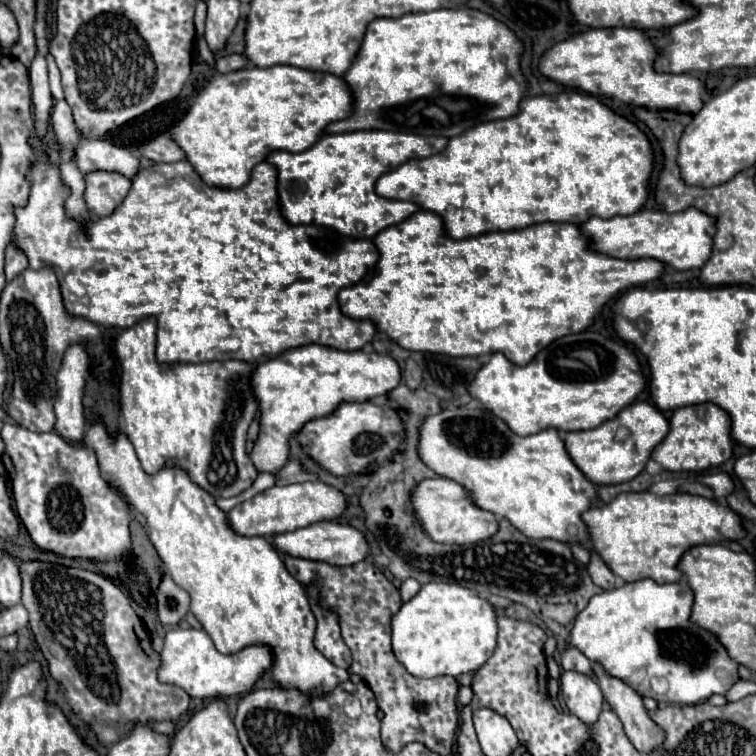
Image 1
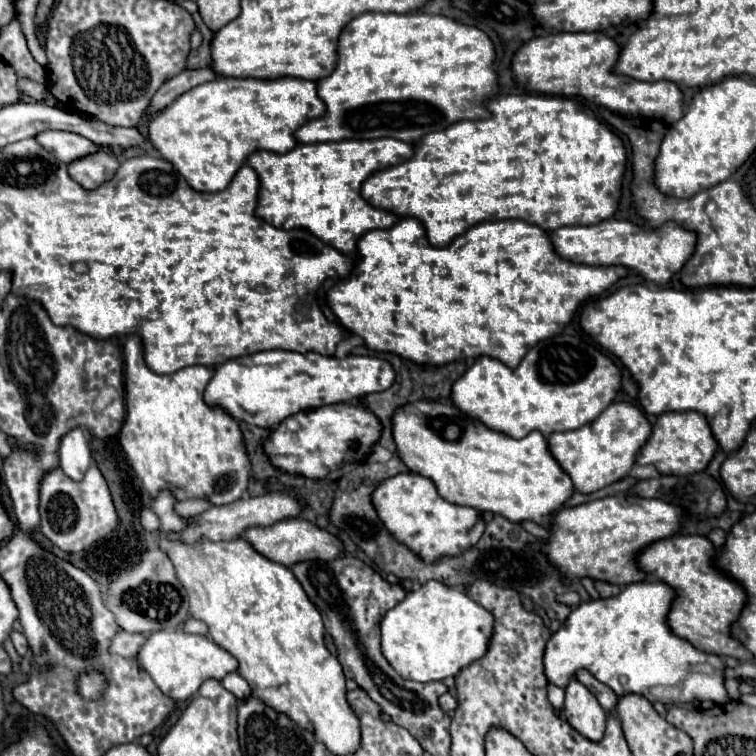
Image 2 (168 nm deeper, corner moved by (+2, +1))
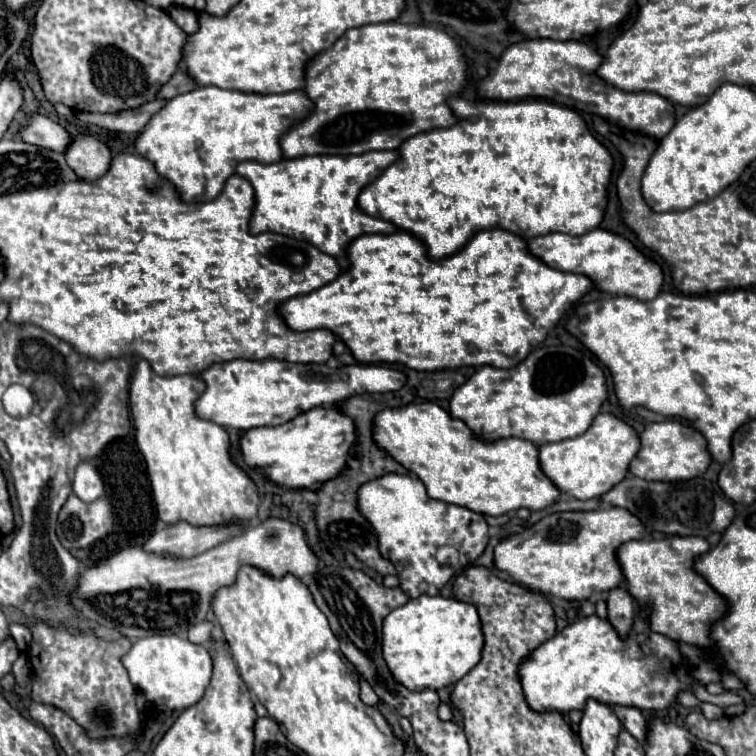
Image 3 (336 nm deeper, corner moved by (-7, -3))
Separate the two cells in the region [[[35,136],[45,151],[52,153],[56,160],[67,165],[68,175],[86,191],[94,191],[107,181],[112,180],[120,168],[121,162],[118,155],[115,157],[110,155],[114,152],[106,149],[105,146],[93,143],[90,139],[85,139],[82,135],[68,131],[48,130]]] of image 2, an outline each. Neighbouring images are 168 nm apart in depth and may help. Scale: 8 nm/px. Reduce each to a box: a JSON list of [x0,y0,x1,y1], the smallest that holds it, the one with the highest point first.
[[35,130,106,165],[67,149,121,191]]

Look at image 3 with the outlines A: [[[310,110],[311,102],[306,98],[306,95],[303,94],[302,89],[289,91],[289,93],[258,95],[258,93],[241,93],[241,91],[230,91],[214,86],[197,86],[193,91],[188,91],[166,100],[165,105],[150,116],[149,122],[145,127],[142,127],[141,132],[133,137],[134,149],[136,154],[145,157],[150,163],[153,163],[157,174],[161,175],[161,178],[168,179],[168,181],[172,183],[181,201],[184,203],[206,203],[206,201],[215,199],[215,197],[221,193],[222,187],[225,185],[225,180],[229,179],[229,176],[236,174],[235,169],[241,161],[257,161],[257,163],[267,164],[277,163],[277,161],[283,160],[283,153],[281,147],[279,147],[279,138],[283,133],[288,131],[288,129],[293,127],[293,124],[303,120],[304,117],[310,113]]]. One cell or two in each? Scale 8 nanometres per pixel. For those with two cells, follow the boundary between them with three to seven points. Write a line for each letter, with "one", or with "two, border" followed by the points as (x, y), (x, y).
A: one

